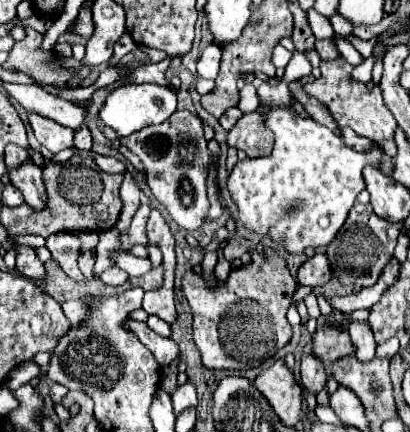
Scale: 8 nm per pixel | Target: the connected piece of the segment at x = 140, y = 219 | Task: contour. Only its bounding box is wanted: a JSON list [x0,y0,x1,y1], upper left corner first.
[120,204,150,250]

